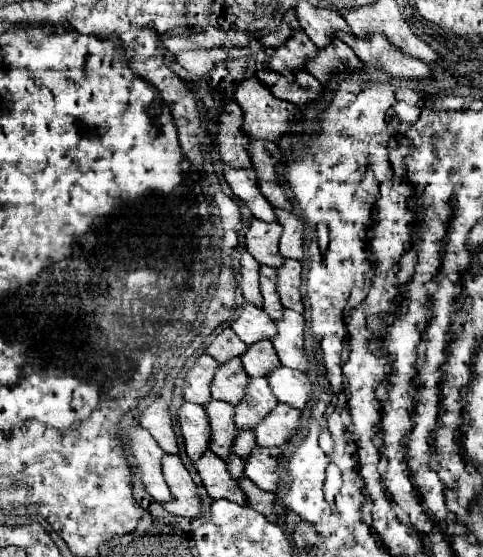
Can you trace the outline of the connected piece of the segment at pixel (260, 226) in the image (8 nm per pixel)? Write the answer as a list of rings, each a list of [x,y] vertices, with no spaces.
[[[251,219],[249,231],[245,235],[245,249],[261,263],[269,267],[281,267],[283,257],[277,249],[281,237],[279,223],[265,223],[261,219]]]

